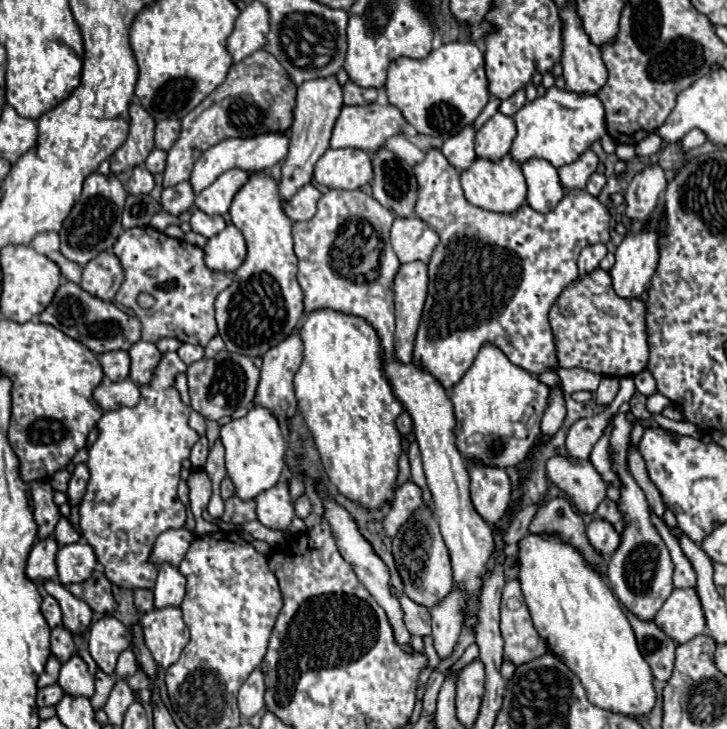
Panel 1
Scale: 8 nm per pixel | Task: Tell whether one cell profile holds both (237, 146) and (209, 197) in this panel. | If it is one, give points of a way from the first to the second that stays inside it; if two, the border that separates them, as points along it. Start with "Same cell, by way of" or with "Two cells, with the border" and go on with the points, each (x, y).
Two cells, with the border (196, 194), (199, 194), (205, 187), (214, 183), (223, 173), (231, 169), (239, 168), (257, 171)

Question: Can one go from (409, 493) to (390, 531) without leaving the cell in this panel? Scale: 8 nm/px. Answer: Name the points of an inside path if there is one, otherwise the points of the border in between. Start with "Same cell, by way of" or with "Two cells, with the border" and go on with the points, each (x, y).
Same cell, by way of (400, 510)

